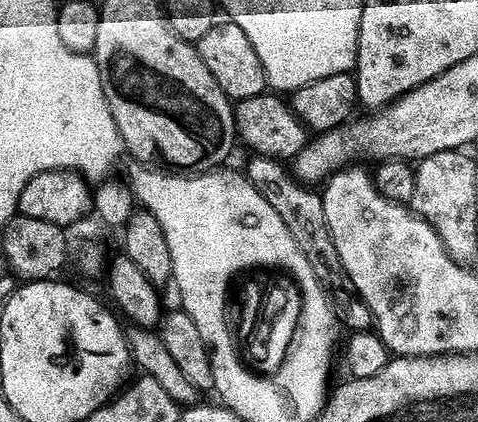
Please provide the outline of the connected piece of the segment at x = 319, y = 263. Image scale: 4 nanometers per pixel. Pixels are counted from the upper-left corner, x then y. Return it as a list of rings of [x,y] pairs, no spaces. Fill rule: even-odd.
[[[253,154],[251,158],[252,160],[242,167],[243,174],[247,175],[248,180],[256,186],[260,195],[266,197],[266,201],[270,201],[270,206],[278,212],[278,217],[282,217],[286,229],[290,229],[290,237],[298,241],[298,249],[302,249],[306,261],[310,261],[318,281],[326,288],[331,298],[337,320],[343,326],[345,323],[349,332],[369,330],[374,323],[372,314],[360,300],[360,296],[349,286],[348,276],[344,274],[344,268],[336,259],[336,250],[326,225],[326,213],[322,209],[320,191],[301,183],[280,159],[271,159],[258,154]]]

